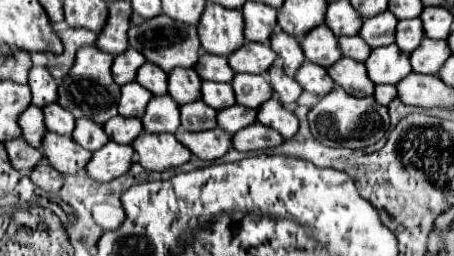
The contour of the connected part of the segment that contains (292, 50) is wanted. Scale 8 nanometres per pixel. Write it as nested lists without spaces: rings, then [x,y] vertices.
[[[275,32],[273,38],[269,38],[269,42],[271,42],[271,50],[283,60],[285,74],[293,78],[293,74],[297,72],[297,68],[305,60],[303,50],[301,50],[297,38],[289,36],[289,34],[283,34],[283,32]]]

